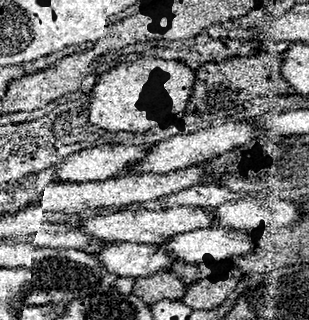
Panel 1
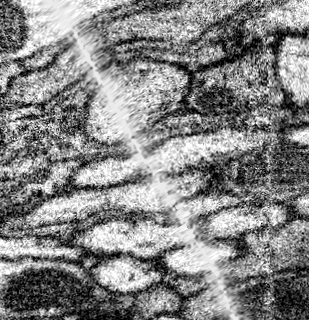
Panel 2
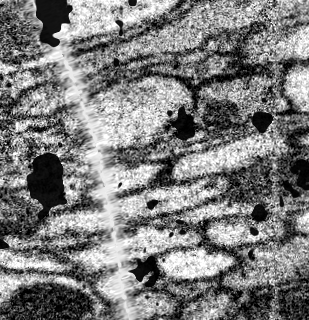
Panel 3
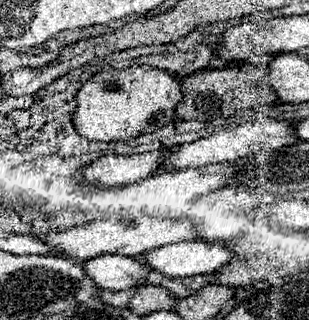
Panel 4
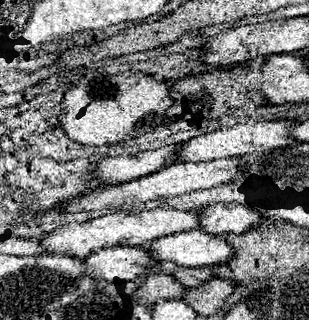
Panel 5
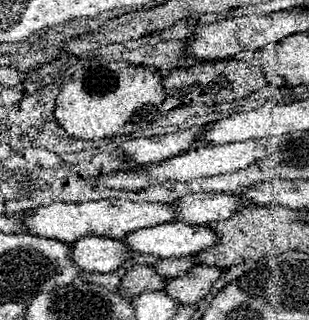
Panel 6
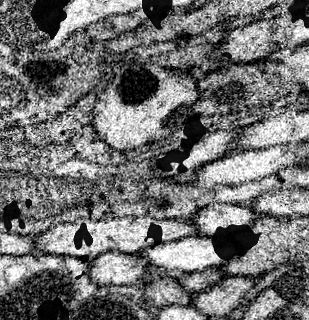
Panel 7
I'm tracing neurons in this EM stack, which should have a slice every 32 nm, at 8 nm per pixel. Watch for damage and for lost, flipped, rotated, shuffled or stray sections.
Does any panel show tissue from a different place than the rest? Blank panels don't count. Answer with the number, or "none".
none

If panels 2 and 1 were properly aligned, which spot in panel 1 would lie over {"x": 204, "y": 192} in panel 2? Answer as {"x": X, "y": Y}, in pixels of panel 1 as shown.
{"x": 207, "y": 181}

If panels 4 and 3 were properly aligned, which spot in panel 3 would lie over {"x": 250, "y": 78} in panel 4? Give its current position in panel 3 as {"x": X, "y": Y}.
{"x": 262, "y": 87}

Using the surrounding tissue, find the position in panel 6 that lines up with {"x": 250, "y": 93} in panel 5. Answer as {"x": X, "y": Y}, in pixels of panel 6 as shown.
{"x": 268, "y": 74}

